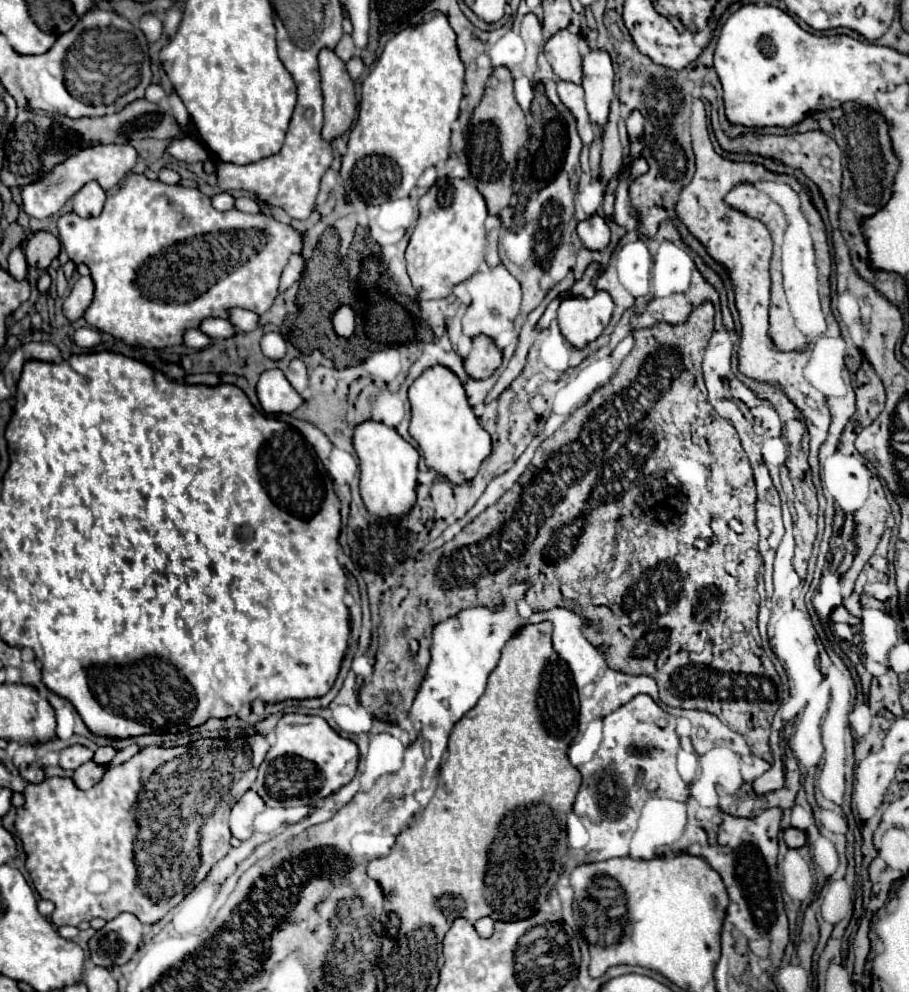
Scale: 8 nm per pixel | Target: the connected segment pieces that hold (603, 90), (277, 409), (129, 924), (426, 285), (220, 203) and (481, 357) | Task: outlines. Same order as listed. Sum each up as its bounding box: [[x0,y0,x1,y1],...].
[[582,50,614,126],[256,370,300,414],[90,914,142,966],[406,178,488,300],[212,192,234,210],[464,334,502,378]]

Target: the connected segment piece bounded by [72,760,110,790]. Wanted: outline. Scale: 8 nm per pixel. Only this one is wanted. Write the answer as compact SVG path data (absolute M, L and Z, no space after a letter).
M90 760L90 762L82 764L80 768L76 768L72 780L76 782L78 788L88 790L88 788L92 788L96 782L100 782L100 778L102 778L108 770L110 770L108 764L96 764L94 760Z

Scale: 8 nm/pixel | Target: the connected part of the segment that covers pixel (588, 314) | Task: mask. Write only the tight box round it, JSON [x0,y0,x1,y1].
[558,290,612,348]

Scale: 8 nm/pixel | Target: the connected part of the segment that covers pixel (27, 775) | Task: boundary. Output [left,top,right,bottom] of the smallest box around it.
[22,766,46,782]

